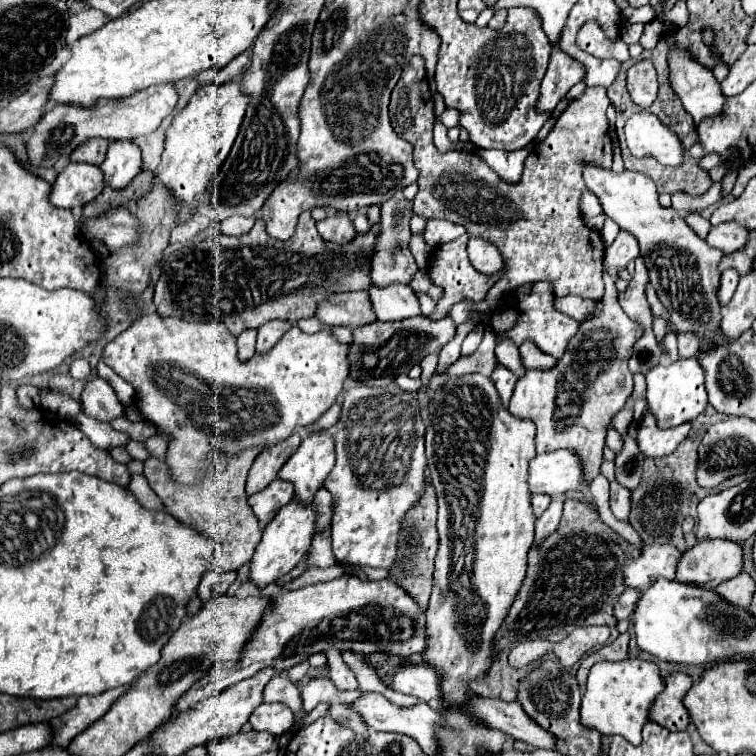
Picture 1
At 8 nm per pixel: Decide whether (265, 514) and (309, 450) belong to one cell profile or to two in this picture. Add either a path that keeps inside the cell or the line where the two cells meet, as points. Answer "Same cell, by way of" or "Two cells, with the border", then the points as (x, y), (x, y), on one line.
Two cells, with the border (278, 478), (279, 480), (287, 481), (287, 484), (294, 485), (294, 500)

